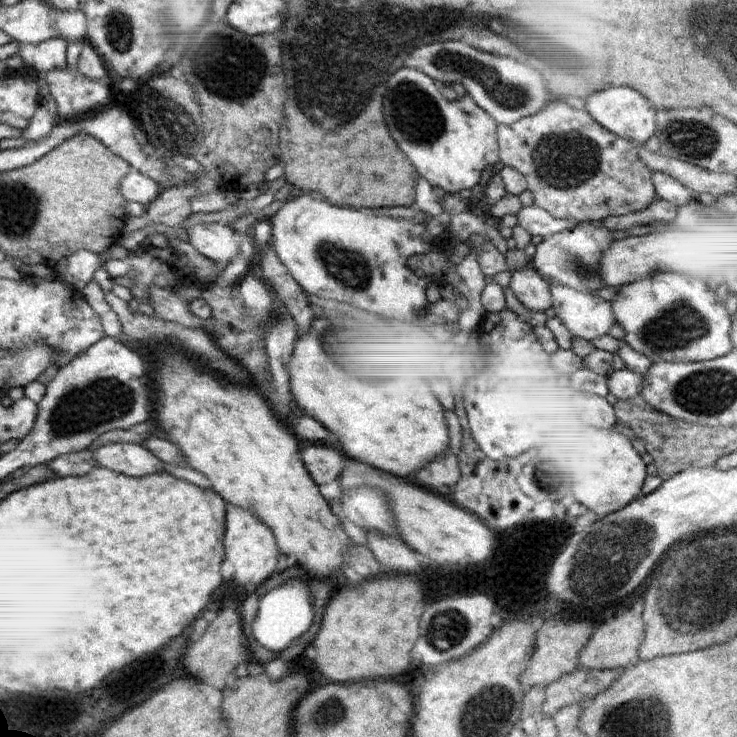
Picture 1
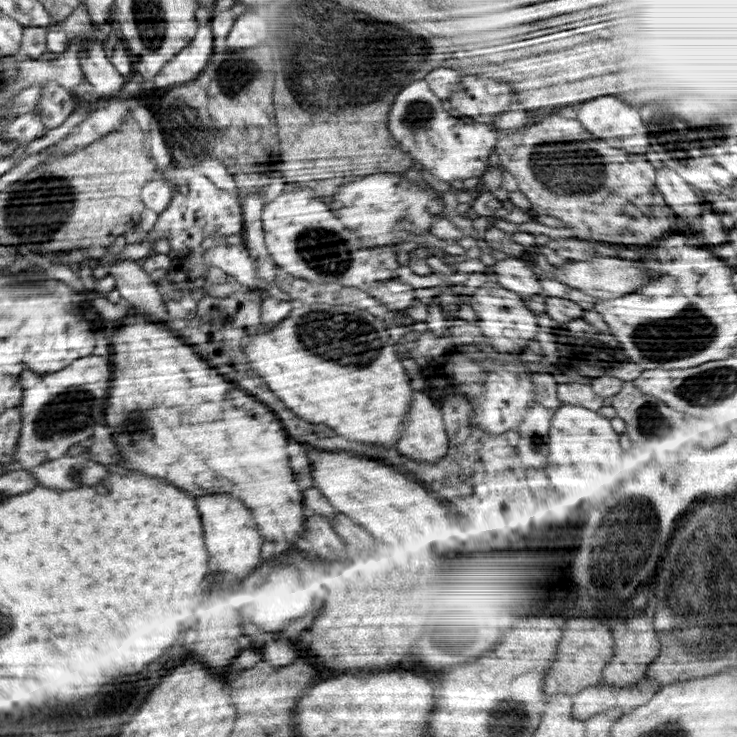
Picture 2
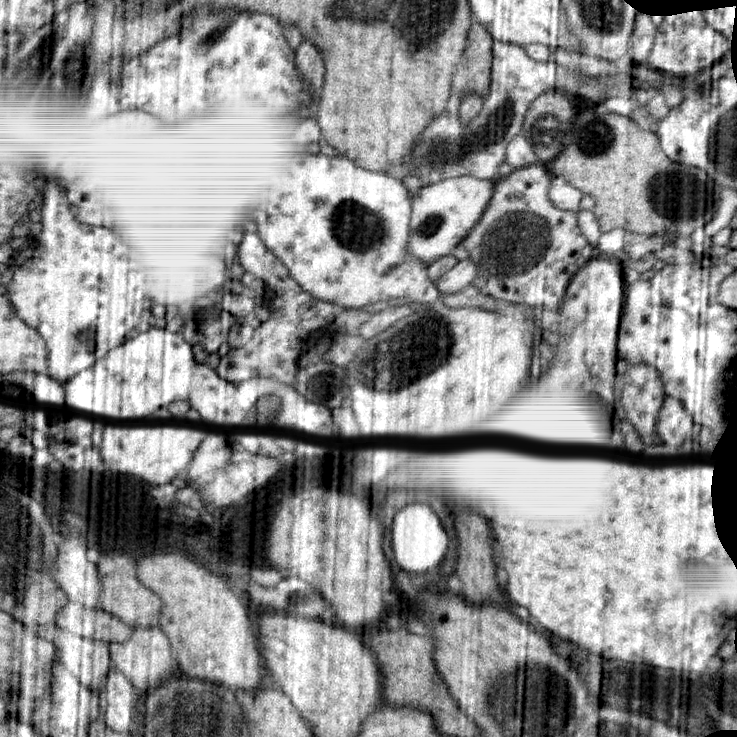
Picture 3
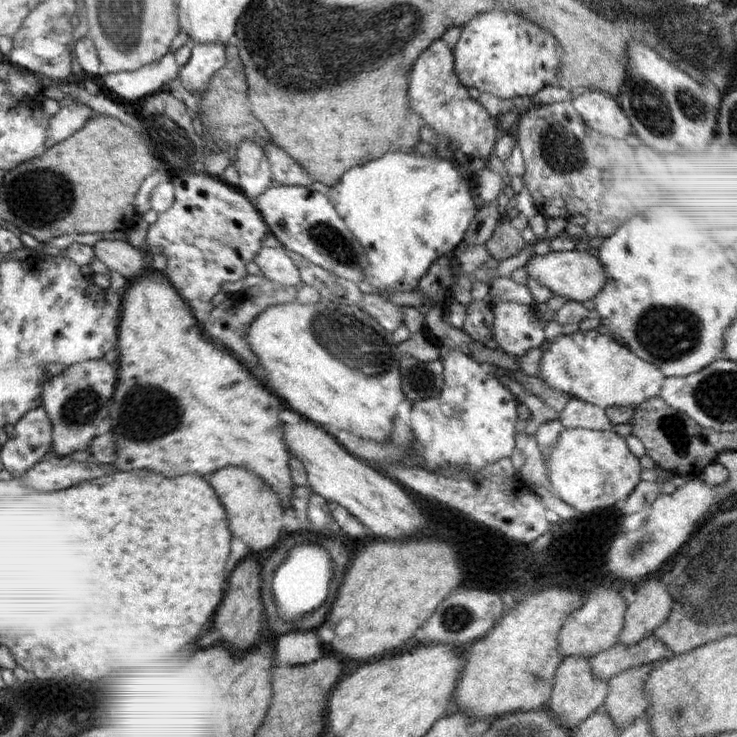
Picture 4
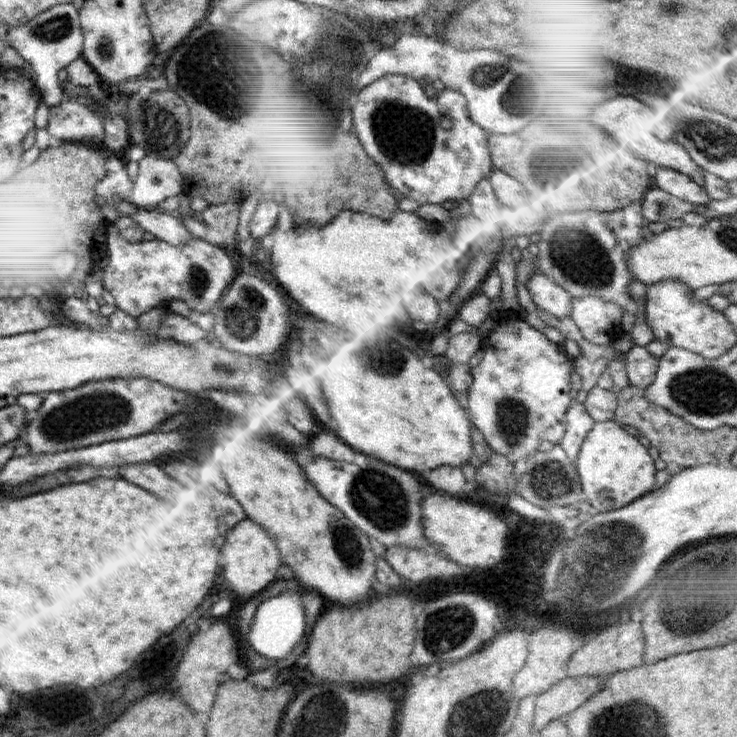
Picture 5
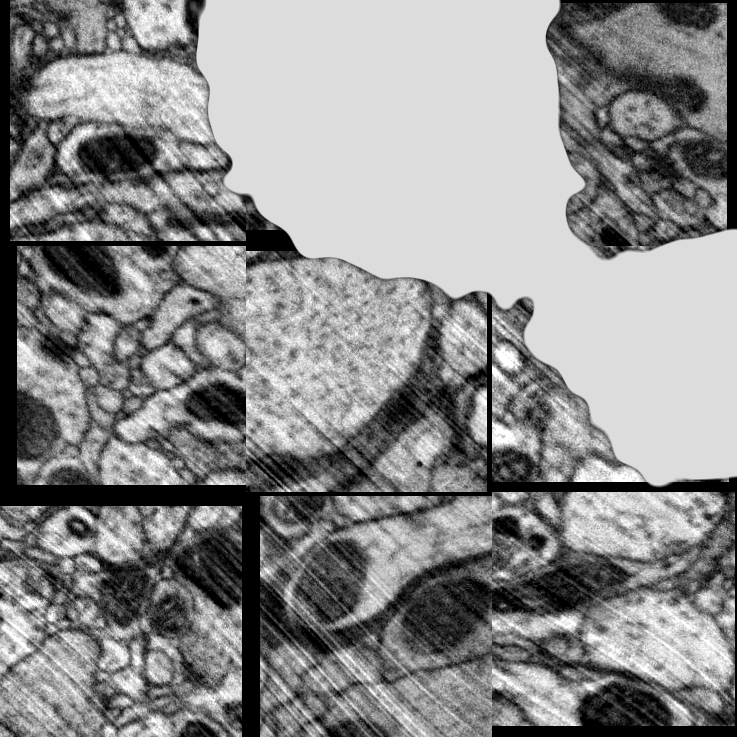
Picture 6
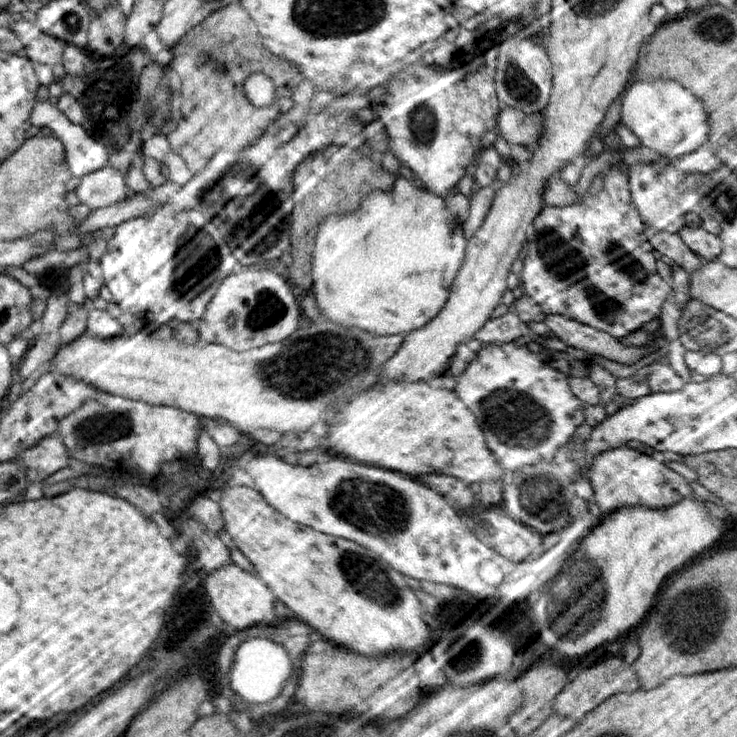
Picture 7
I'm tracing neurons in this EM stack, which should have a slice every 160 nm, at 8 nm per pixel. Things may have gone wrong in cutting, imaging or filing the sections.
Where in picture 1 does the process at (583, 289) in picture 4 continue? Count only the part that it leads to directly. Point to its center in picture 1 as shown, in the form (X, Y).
(629, 259)

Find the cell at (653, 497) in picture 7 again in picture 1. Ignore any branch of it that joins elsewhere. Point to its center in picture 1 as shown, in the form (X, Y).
(607, 473)

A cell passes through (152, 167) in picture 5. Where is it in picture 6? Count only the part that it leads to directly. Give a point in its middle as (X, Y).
(159, 670)

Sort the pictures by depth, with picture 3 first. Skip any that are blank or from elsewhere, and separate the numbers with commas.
3, 4, 2, 1, 5, 6, 7

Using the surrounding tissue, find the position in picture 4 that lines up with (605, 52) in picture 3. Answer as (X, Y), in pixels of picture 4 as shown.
(120, 54)

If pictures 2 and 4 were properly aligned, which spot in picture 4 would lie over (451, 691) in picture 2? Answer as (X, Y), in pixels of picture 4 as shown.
(455, 674)

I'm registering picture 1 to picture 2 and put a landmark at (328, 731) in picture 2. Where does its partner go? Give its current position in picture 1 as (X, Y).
(344, 731)

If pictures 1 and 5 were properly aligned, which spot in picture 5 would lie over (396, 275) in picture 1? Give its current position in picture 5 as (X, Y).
(390, 284)

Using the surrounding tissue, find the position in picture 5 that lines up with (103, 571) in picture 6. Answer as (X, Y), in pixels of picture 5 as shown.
(91, 84)

